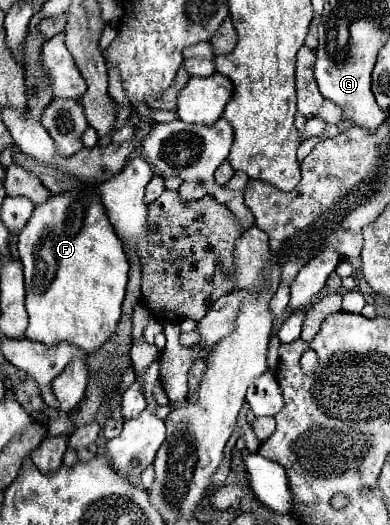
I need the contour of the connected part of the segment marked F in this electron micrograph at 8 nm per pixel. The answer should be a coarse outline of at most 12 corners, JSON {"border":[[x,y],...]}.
{"border":[[96,189],[18,237],[26,337],[92,353],[130,269]]}

